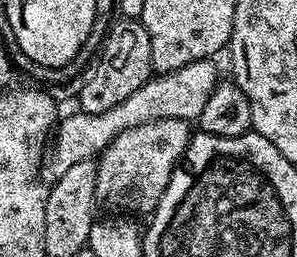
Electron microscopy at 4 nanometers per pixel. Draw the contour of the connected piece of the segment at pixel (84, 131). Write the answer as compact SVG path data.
M200 58L191 64L183 64L178 70L166 70L150 77L143 88L135 88L127 100L119 100L115 108L107 108L107 112L98 114L83 114L74 112L60 119L51 138L51 149L47 154L47 161L43 170L50 174L50 179L56 180L67 172L79 160L96 159L119 136L119 132L127 132L127 128L142 126L160 118L178 118L187 123L200 119L203 107L211 92L215 92L219 75L217 75L216 61L213 58Z

